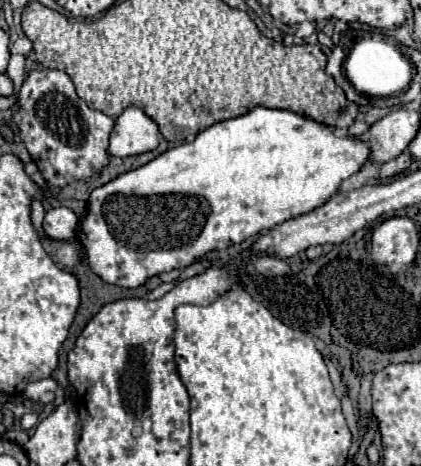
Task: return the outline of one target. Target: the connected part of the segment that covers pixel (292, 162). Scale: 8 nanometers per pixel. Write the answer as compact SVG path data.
M255 106L243 116L209 126L195 142L171 148L145 166L125 172L93 190L79 240L97 276L121 288L137 288L151 276L196 262L205 254L201 250L225 250L261 230L271 230L285 220L323 206L347 178L355 176L367 164L369 156L369 142L357 136L339 136L333 126L297 112Z

